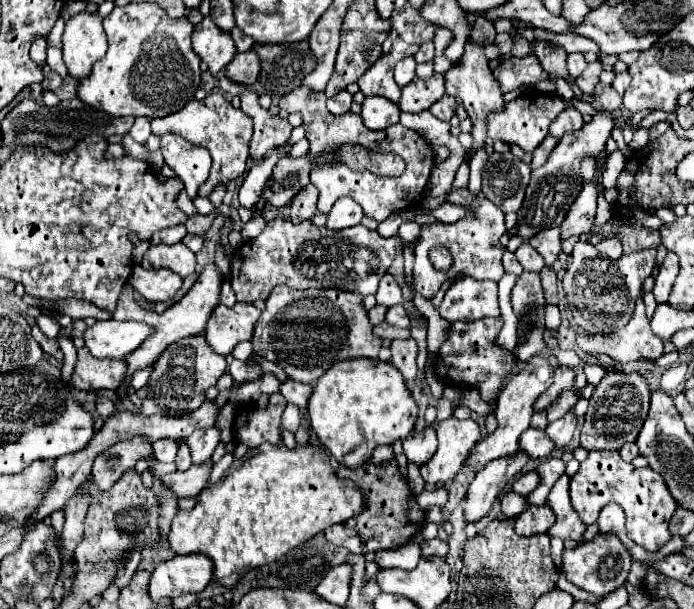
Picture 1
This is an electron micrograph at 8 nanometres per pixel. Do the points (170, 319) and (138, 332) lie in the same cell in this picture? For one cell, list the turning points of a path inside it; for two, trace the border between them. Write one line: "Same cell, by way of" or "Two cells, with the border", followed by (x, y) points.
Two cells, with the border (114, 319), (139, 321), (147, 323), (154, 328), (153, 335), (148, 337), (148, 340), (144, 341), (144, 344), (139, 349), (136, 349), (126, 357)

